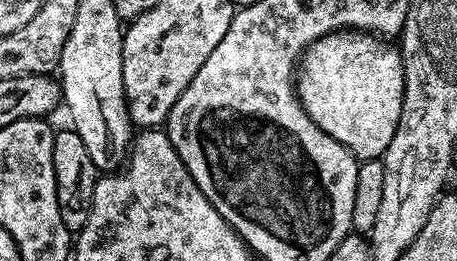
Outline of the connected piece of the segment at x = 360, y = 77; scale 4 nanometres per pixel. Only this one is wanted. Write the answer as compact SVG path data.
M340 30L330 32L328 36L323 36L319 40L313 41L309 47L305 49L297 65L297 91L299 93L299 101L303 104L303 109L307 111L307 117L313 121L318 128L325 130L325 134L329 134L329 138L341 142L341 146L348 148L349 151L355 155L356 160L360 162L382 158L385 154L385 150L389 146L389 142L393 142L393 134L397 134L397 126L401 122L401 114L403 113L403 91L405 90L403 54L396 45L394 48L391 44L394 43L384 42L378 35L366 30Z

